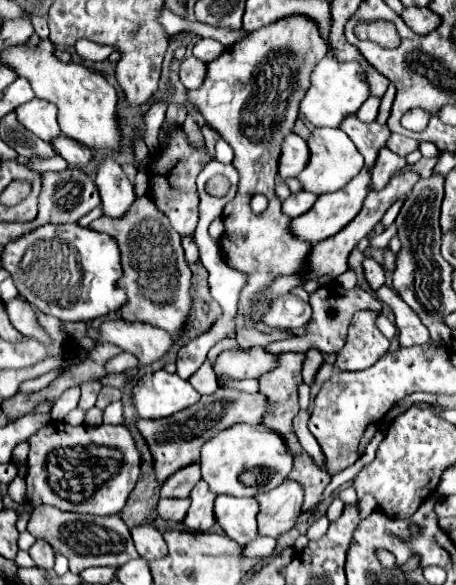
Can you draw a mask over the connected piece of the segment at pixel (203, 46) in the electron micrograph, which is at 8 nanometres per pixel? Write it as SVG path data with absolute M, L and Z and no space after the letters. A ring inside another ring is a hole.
M200 39L192 49L194 57L198 57L204 63L210 63L212 59L216 59L220 55L220 51L224 51L224 45L214 39Z

